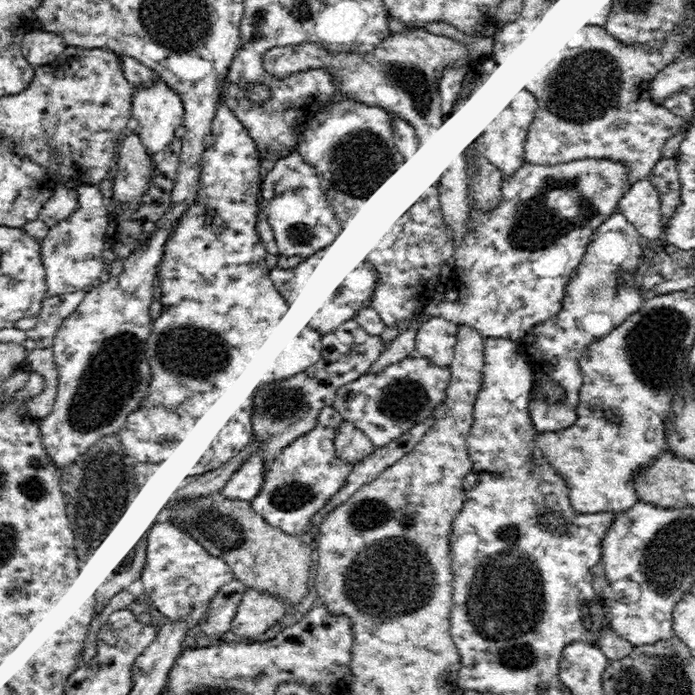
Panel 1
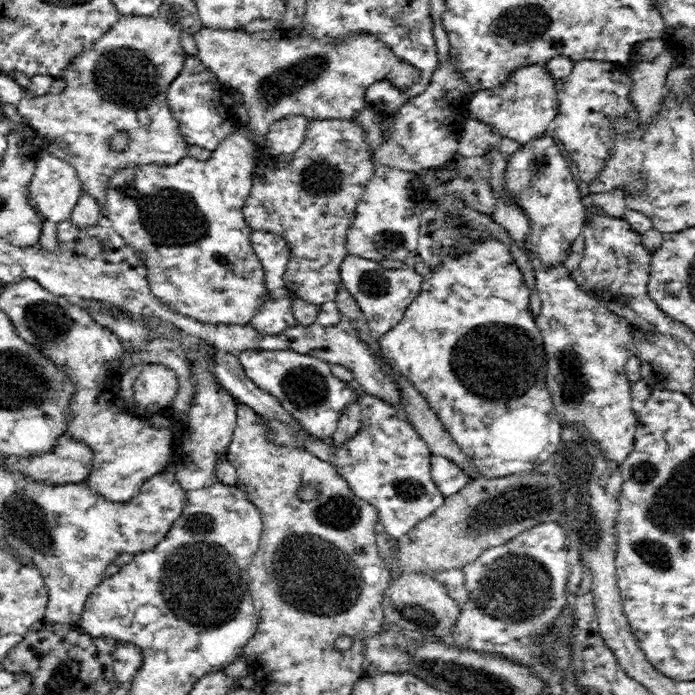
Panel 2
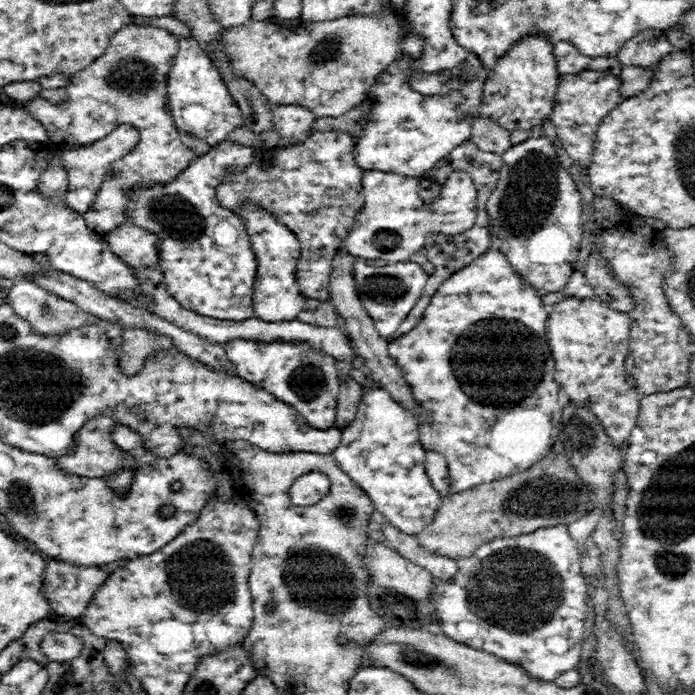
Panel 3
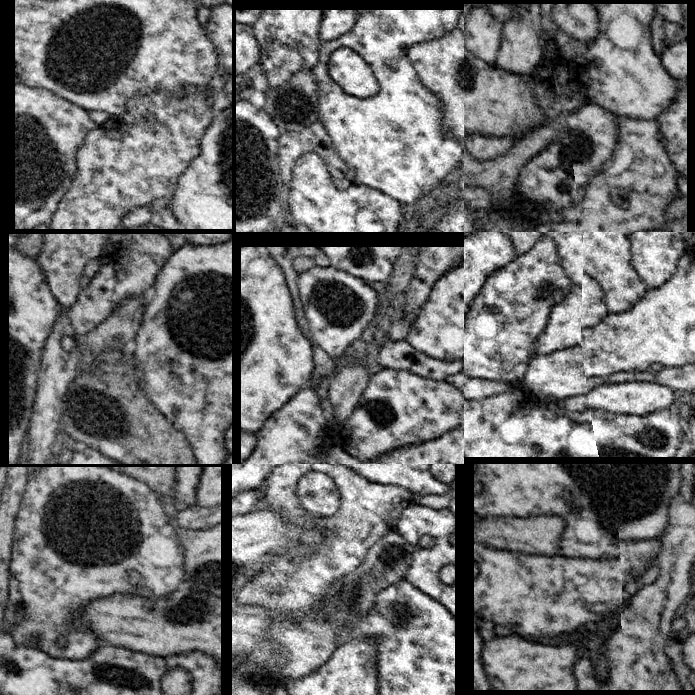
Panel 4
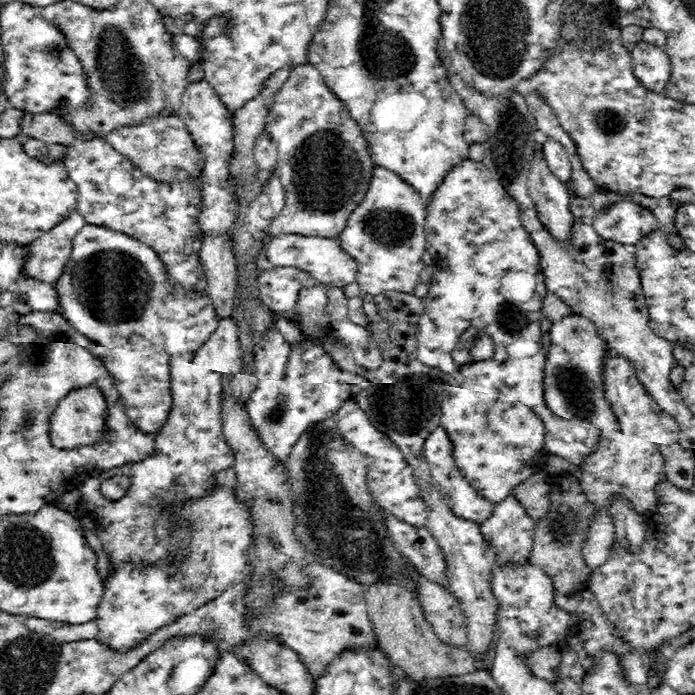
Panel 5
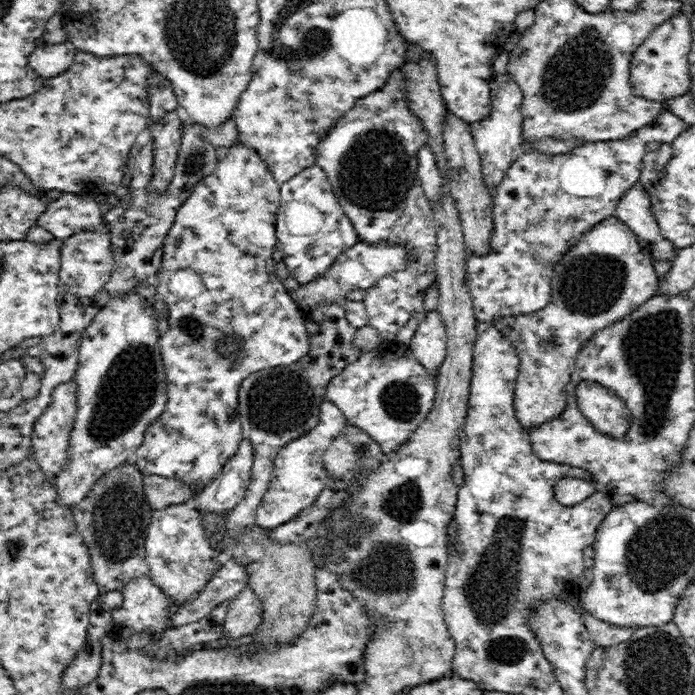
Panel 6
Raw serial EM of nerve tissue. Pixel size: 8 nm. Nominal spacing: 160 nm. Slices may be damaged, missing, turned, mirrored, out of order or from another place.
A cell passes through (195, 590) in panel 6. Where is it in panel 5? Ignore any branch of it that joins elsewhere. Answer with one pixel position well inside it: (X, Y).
(509, 530)

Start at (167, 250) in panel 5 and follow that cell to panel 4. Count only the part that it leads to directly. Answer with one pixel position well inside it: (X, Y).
(497, 340)

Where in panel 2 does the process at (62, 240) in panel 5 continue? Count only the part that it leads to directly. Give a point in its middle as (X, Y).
(55, 188)

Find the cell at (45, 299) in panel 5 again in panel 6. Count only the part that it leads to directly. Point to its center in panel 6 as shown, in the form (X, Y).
(690, 263)

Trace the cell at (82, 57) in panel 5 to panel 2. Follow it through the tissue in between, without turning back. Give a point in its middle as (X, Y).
(120, 86)

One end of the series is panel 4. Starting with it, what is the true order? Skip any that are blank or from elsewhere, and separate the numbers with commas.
4, 3, 2, 1, 6, 5

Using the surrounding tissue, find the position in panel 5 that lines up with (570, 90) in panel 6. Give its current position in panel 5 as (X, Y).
(134, 92)

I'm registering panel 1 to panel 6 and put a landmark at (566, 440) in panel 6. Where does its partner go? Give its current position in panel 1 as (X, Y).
(576, 449)

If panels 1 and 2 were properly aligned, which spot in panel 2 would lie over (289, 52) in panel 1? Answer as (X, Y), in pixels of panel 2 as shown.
(392, 64)

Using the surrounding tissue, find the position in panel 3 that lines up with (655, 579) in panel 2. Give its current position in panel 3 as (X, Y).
(655, 579)

